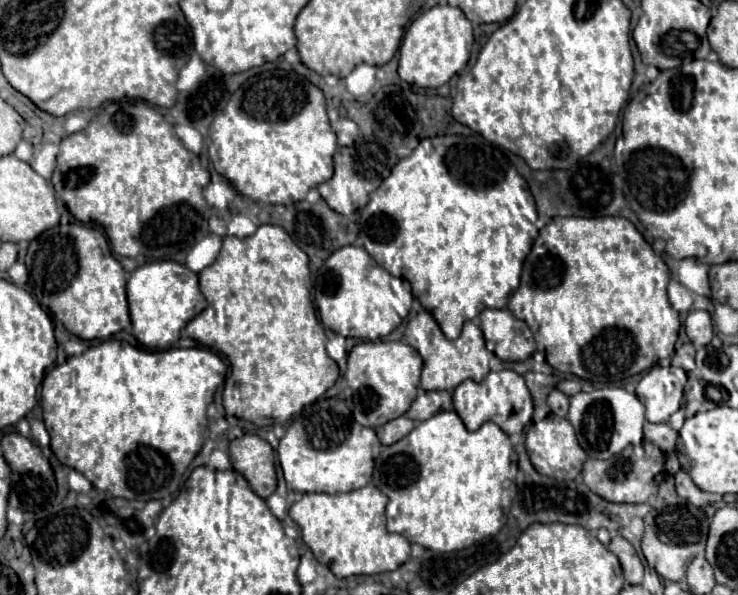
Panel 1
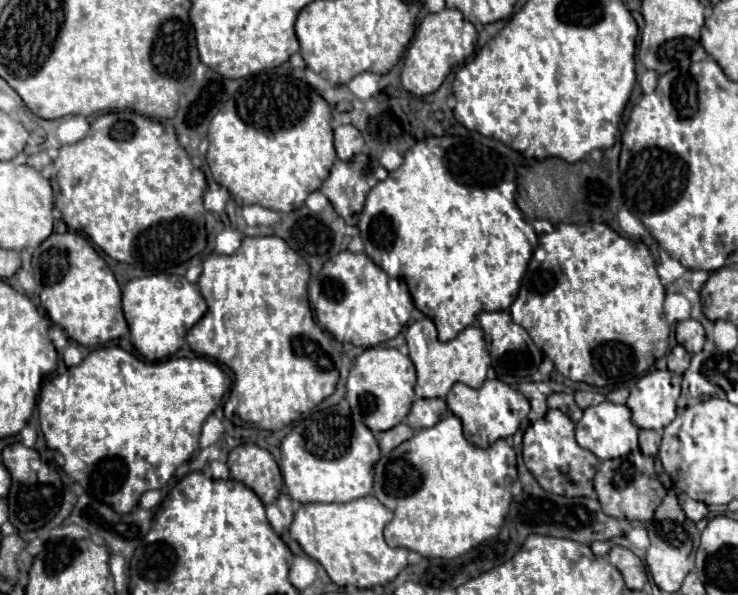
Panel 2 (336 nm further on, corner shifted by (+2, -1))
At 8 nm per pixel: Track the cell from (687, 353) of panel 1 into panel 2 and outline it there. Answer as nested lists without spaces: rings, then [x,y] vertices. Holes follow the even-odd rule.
[[[674,346],[672,352],[668,354],[668,370],[674,374],[684,374],[684,370],[690,364],[690,354],[682,346]]]

